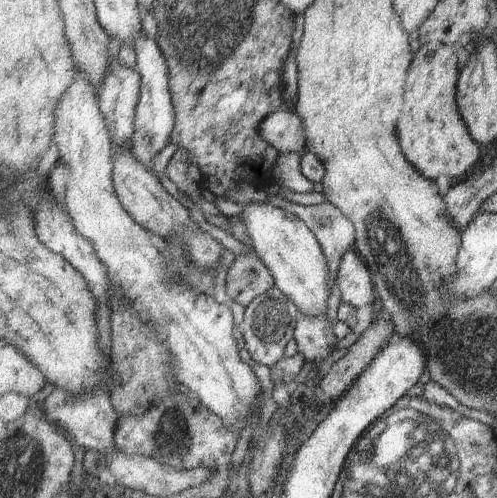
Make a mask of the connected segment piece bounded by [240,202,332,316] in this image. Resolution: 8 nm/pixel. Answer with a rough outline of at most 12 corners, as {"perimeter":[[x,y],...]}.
{"perimeter":[[268,202],[240,215],[276,288],[325,314],[326,255],[299,216]]}

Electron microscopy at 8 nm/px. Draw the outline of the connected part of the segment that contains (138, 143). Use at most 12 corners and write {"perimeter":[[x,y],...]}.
{"perimeter":[[133,38],[142,90],[133,150],[153,170],[176,124],[157,40]]}

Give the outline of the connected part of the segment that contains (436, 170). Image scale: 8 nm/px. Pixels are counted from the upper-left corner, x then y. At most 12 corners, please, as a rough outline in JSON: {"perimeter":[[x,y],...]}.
{"perimeter":[[421,46],[399,140],[427,178],[481,156],[458,112],[453,46]]}

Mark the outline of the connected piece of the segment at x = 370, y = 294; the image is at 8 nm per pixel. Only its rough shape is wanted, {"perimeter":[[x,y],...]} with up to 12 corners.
{"perimeter":[[349,248],[336,277],[341,301],[355,309],[375,302],[369,268]]}

